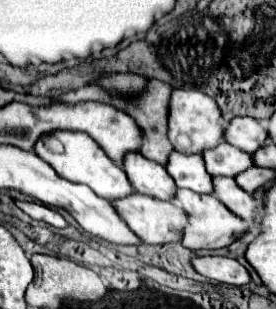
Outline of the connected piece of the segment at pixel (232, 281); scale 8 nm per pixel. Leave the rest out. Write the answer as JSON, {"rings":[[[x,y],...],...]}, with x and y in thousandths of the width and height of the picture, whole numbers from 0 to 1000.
{"rings":[[[703,828],[696,861],[710,867],[717,887],[732,887],[775,913],[804,913],[804,919],[833,919],[833,926],[884,926],[906,913],[899,874],[848,835]]]}

